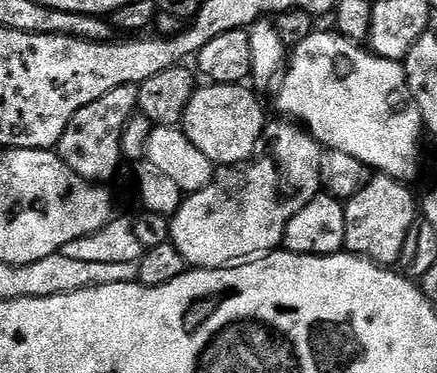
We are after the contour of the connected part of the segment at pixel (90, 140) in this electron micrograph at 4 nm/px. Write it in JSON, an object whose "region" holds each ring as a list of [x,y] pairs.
{"region":[[[119,85],[119,89],[111,89],[111,93],[103,93],[99,101],[91,101],[91,105],[83,105],[75,117],[63,129],[63,137],[55,148],[61,160],[79,177],[88,183],[109,185],[117,175],[117,170],[123,164],[121,142],[123,129],[127,121],[137,110],[137,87],[134,85]]]}

